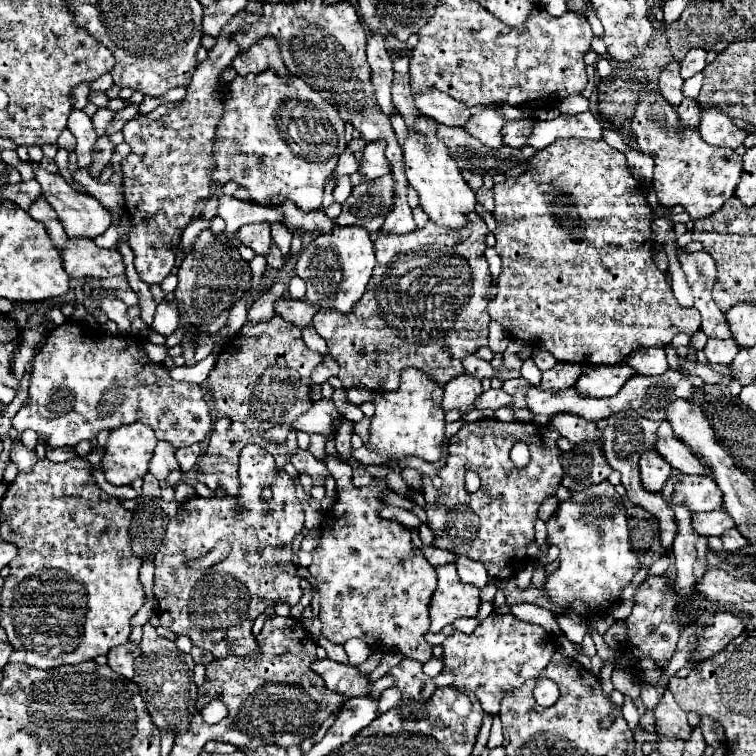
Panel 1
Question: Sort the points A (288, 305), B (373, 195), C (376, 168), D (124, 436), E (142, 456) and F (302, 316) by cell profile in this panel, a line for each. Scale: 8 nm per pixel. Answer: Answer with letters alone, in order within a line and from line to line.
A F
B
C
D E

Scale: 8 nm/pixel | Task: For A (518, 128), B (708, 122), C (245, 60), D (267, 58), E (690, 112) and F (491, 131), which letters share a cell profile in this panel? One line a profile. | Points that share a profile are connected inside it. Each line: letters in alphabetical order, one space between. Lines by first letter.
A
B
C D
E
F

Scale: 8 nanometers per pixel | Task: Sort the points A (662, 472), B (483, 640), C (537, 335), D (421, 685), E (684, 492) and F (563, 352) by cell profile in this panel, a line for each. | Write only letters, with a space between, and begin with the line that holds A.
A
B
C F
D
E

